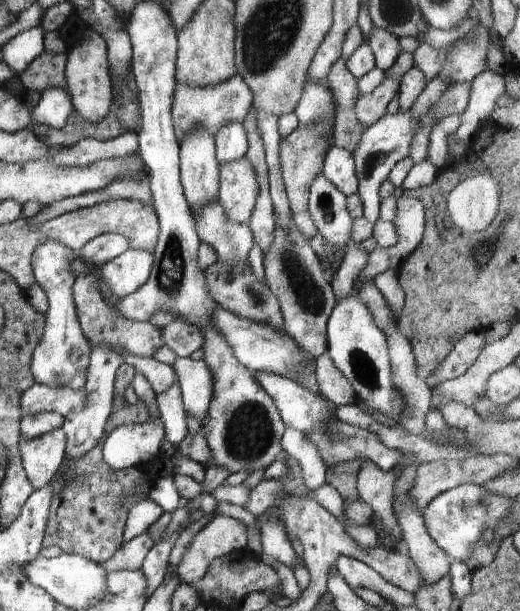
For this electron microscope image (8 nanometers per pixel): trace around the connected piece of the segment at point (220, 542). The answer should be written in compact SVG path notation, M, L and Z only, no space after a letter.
M232 513L228 515L216 515L202 528L195 540L185 549L182 561L179 563L177 573L181 579L181 583L190 584L201 580L208 571L210 563L217 557L227 554L231 551L247 549L249 527L240 519L232 517Z

